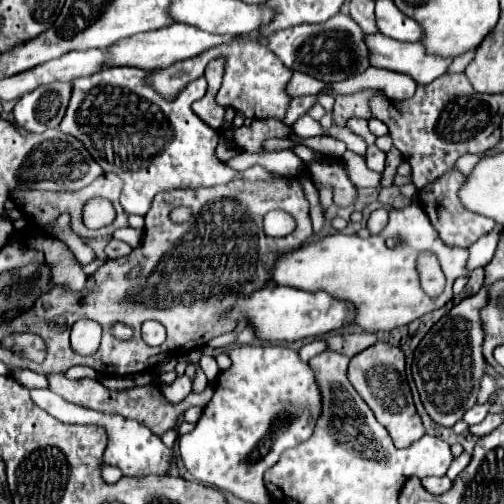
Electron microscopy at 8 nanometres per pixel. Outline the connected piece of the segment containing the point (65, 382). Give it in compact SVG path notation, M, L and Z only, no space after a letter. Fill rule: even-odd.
M48 373L46 375L48 379L48 389L58 393L60 397L64 397L66 401L70 403L76 403L76 405L82 405L86 409L94 409L94 411L100 411L100 413L114 413L114 415L122 415L126 419L134 419L134 421L140 421L142 425L148 425L152 429L152 433L156 435L162 435L164 431L168 429L174 429L176 425L176 419L190 407L206 407L206 403L212 399L214 395L214 389L208 385L202 393L190 393L184 401L180 403L170 403L164 399L162 391L156 387L156 385L146 385L146 387L140 387L140 389L130 389L128 393L108 393L98 381L94 379L68 379L64 373Z

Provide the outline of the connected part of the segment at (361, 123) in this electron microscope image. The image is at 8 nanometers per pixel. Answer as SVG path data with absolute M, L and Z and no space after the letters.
M348 119L346 123L356 135L360 135L368 145L372 145L376 141L376 137L370 133L370 129L366 129L366 121L364 119Z

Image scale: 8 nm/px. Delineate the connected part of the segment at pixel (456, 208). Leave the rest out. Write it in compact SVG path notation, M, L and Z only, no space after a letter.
M456 167L448 169L444 175L440 175L438 179L434 179L430 185L426 185L424 189L420 189L418 197L420 197L420 205L422 209L426 211L430 223L434 225L434 229L438 231L440 239L448 245L448 247L470 247L476 239L480 239L482 235L490 233L496 225L496 221L492 221L490 217L484 217L484 215L478 215L478 213L470 213L460 197L458 197L458 191L460 187L466 183L466 175L460 173Z

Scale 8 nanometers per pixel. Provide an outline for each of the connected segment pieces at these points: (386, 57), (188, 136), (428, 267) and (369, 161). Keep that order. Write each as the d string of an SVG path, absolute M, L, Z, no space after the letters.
M368 35L368 45L372 45L372 65L406 73L418 85L432 83L448 71L454 57L440 57L426 53L422 43L402 43L384 35Z
M112 67L112 69L104 69L104 73L94 73L92 77L76 79L72 101L60 123L60 131L80 139L84 147L92 153L92 157L100 161L100 167L104 171L112 171L124 181L120 203L128 215L144 217L152 205L154 195L160 191L212 187L212 185L226 183L236 175L242 175L244 179L252 179L252 181L272 177L272 173L260 165L254 165L242 173L236 173L234 169L226 167L222 161L216 159L214 149L218 145L218 133L214 129L208 129L208 125L204 125L204 121L200 121L200 117L196 117L192 111L192 103L206 95L204 77L190 81L174 99L166 99L152 85L148 85L150 75L152 71L144 71L138 67Z
M430 253L420 255L418 269L420 269L420 279L422 279L422 289L428 295L438 295L444 289L444 275L438 267L436 257L432 257Z
M376 145L368 149L368 155L366 155L366 165L372 169L372 171L384 171L384 165L386 165L386 153L380 151Z

